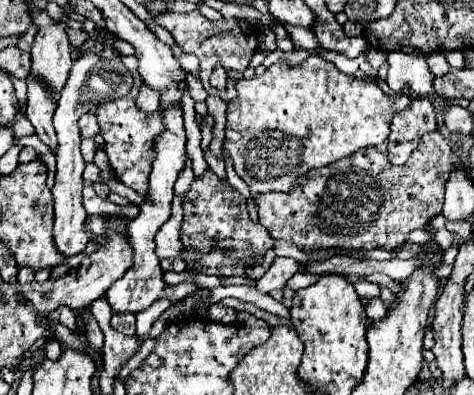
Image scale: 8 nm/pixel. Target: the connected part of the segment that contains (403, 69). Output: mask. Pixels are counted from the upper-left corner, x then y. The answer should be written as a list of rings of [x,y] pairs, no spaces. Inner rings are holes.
[[[389,53],[389,73],[387,85],[397,93],[405,83],[411,85],[411,91],[417,95],[431,95],[435,75],[431,73],[425,57],[411,57],[411,53]]]

